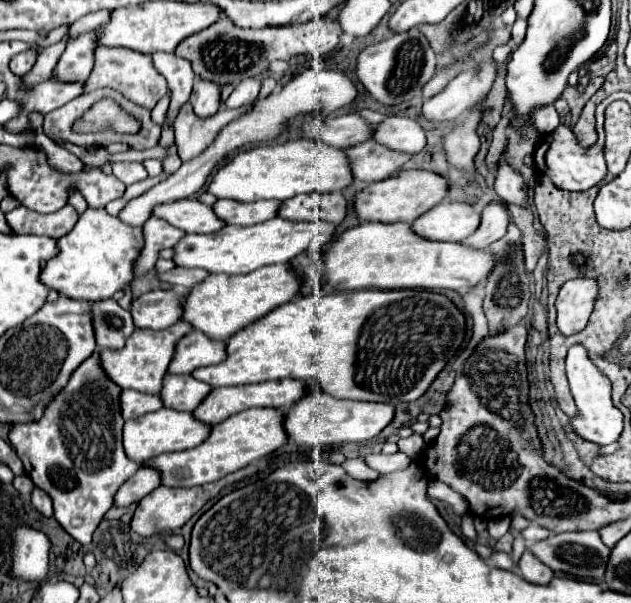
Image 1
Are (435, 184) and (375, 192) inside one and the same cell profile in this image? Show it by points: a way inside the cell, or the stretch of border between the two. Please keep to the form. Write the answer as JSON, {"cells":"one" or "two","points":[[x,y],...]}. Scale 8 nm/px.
{"cells":"one","points":[[403,200]]}

